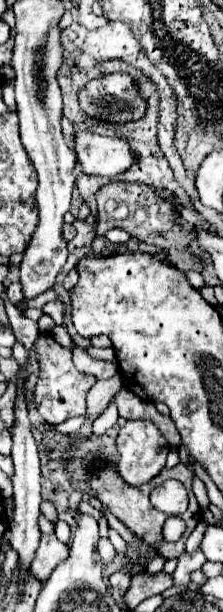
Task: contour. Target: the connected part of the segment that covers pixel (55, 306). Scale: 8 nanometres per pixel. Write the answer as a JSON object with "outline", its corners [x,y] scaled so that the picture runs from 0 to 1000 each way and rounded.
{"outline":[[[260,489],[260,492],[224,492],[224,495],[206,495],[206,498],[197,498],[197,511],[233,515],[242,528],[251,528],[251,531],[269,531],[269,528],[278,528],[278,521],[287,521],[287,495],[278,495],[269,489]]]}

